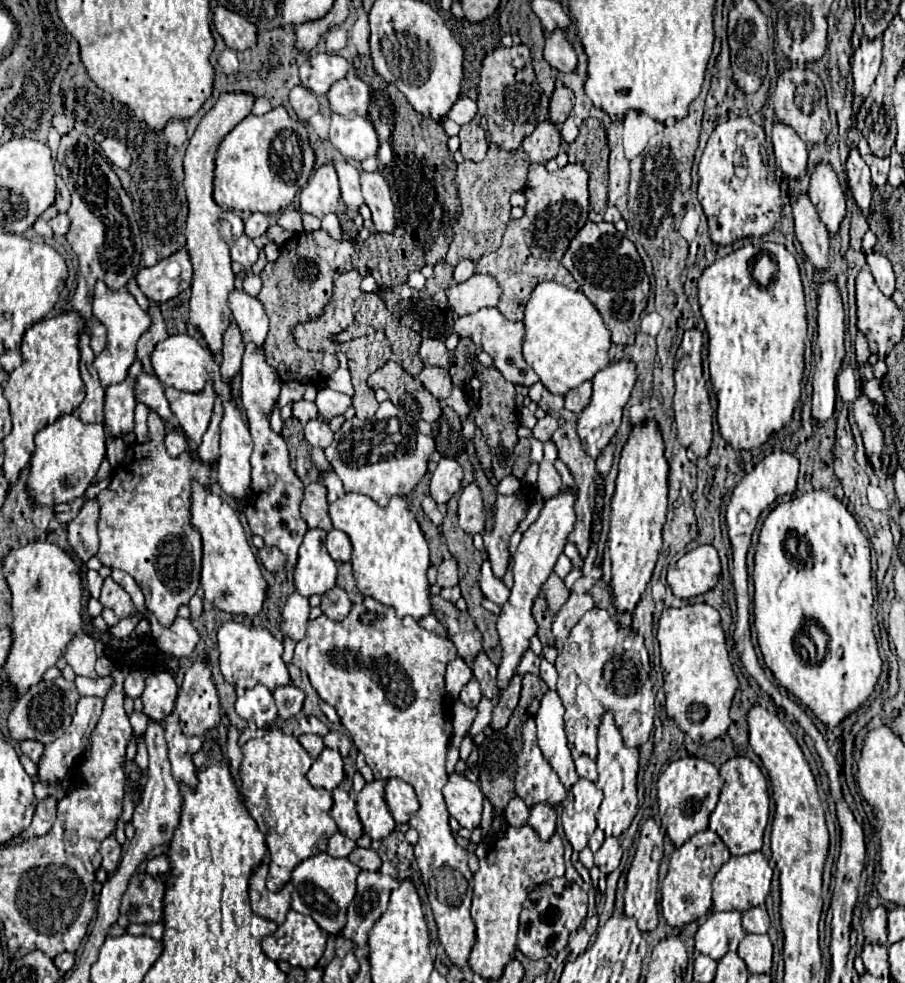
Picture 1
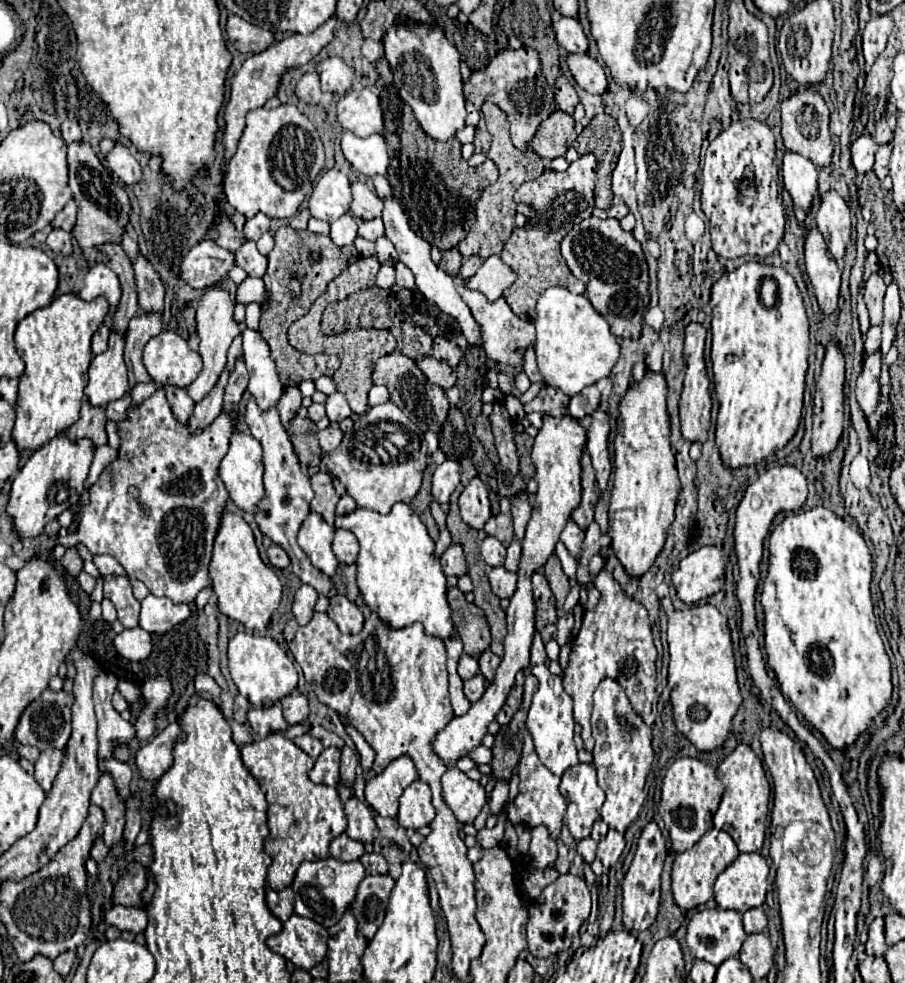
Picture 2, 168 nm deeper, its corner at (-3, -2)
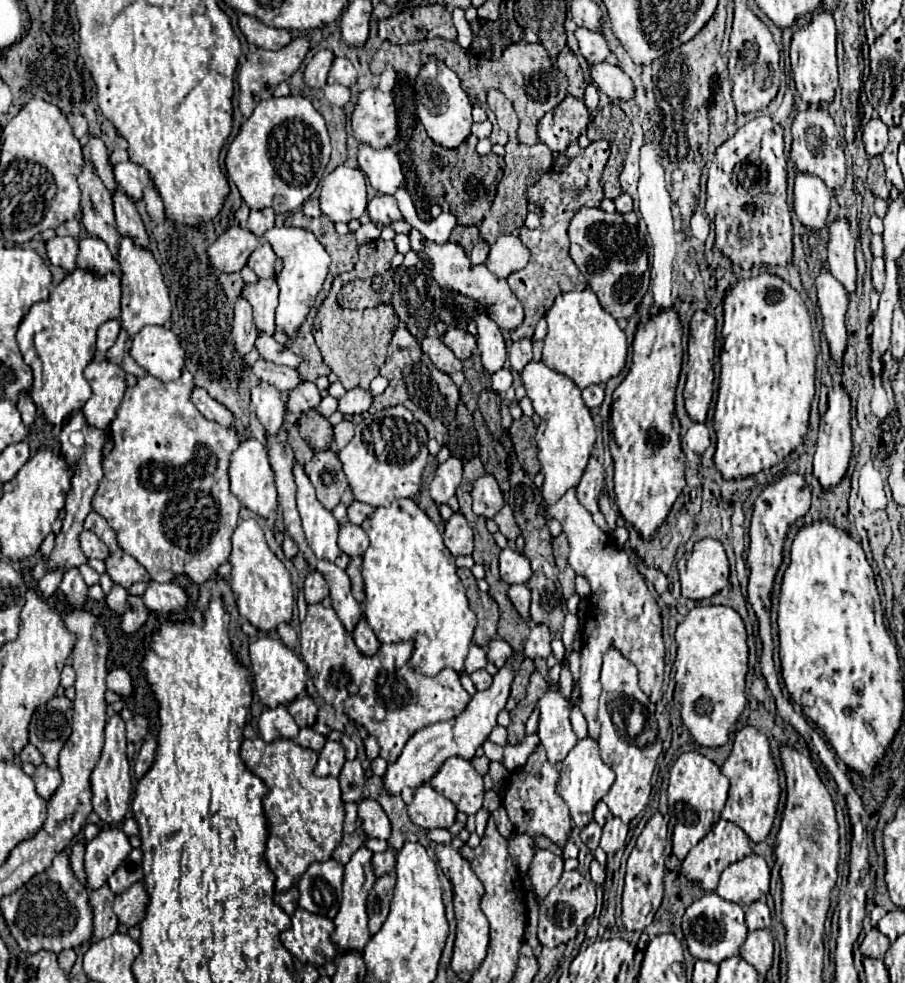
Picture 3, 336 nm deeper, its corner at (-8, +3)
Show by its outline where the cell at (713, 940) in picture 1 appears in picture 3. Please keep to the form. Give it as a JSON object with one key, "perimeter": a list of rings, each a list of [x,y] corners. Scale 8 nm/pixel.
{"perimeter":[[[716,892],[698,898],[686,908],[682,916],[682,932],[690,954],[698,960],[708,960],[714,964],[720,964],[726,958],[738,956],[740,946],[744,944],[748,934],[744,924],[744,910],[738,904],[720,898]]]}

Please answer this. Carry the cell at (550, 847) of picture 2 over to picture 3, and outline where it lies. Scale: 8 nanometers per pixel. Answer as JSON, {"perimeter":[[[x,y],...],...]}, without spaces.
{"perimeter":[[[538,848],[534,852],[534,860],[530,864],[530,882],[532,882],[532,890],[536,894],[536,900],[542,902],[548,896],[548,890],[552,890],[552,886],[556,886],[556,882],[560,880],[562,874],[562,858],[552,854],[550,850],[542,850]]]}

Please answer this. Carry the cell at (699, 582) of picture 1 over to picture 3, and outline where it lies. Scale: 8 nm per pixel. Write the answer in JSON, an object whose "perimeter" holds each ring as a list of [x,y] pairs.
{"perimeter":[[[714,538],[698,540],[678,568],[684,598],[704,600],[728,586],[728,558],[724,546]]]}

